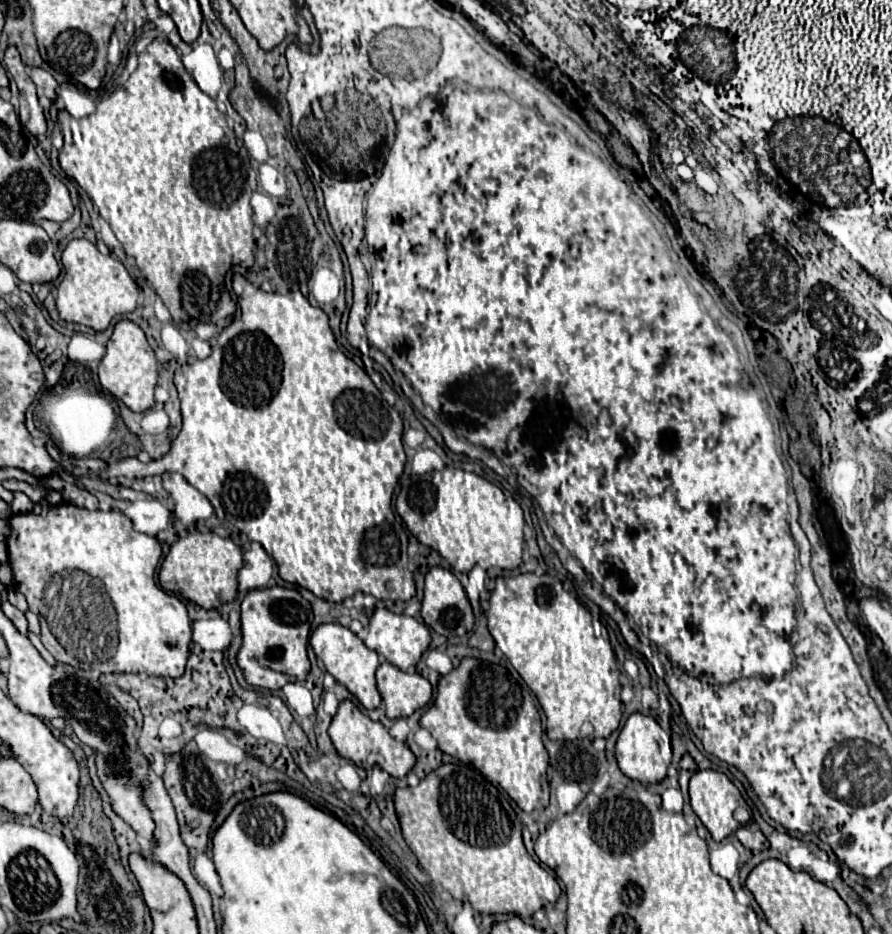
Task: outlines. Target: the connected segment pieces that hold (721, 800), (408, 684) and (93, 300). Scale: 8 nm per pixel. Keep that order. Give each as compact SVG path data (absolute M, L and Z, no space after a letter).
M698 770L690 778L692 810L716 842L722 842L740 826L732 816L740 800L740 790L718 770Z
M382 662L376 670L378 690L386 704L388 718L406 718L424 708L432 698L430 682L418 672L404 672L390 662Z
M72 240L62 252L62 264L66 276L58 284L56 298L56 306L62 320L78 322L100 332L108 328L114 316L128 314L136 308L138 286L115 254L105 256L88 240Z

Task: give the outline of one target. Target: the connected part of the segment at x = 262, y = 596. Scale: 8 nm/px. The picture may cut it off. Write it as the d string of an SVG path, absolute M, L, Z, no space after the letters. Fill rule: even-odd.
M282 586L250 590L242 600L242 646L236 656L238 668L242 670L246 682L254 688L280 690L286 682L304 680L306 674L310 672L310 660L306 654L310 622L312 622L310 602L304 600L298 590L290 590L290 588L282 588Z

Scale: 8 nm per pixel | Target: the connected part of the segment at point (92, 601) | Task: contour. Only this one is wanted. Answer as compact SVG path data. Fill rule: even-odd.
M58 504L52 506L46 514L16 514L10 518L10 536L8 536L8 560L14 572L14 584L18 588L18 592L22 592L26 596L28 602L28 610L32 610L38 618L40 618L40 638L42 644L46 646L46 650L62 664L70 664L70 666L78 666L82 670L88 668L98 668L102 672L146 672L150 676L162 676L162 678L180 678L184 674L184 666L190 654L190 640L192 640L192 628L190 628L190 618L188 618L188 610L182 604L180 598L176 598L174 594L164 592L160 586L156 586L154 582L154 572L156 566L160 562L162 556L162 548L158 544L156 538L140 534L134 530L132 520L126 518L122 512L118 510L110 510L110 512L102 512L102 510L86 510L86 508L78 508L74 504Z

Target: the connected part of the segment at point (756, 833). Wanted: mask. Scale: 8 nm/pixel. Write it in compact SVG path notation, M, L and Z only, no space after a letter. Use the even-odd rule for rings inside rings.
M749 823L746 826L738 828L736 830L736 838L738 838L743 846L750 848L752 852L769 848L769 842L757 824Z

